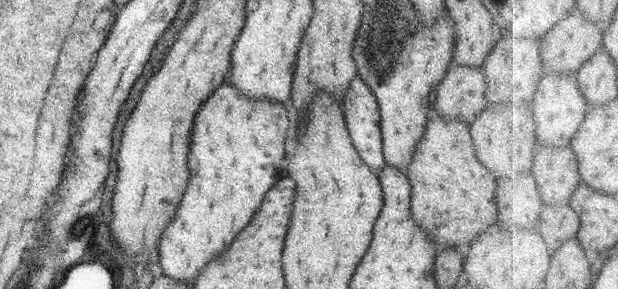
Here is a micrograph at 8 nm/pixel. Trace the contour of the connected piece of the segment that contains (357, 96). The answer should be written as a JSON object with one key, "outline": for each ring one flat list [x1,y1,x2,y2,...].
{"outline":[[357,76,342,101,345,124,360,159,370,168,383,168,386,160,380,130,380,109,369,86]]}

